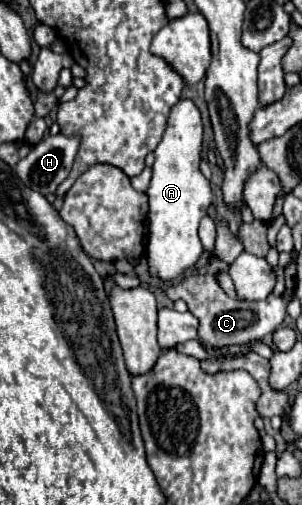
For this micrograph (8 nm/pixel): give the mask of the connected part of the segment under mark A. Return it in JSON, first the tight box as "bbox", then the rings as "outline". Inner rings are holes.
{"bbox":[146,98,212,280],"outline":[[[190,98],[178,100],[170,114],[164,136],[154,150],[154,166],[152,166],[152,182],[148,188],[150,198],[150,212],[148,212],[148,246],[146,246],[146,260],[150,270],[164,278],[172,280],[180,272],[190,270],[200,254],[202,244],[198,238],[198,224],[208,214],[208,206],[212,202],[210,182],[200,172],[202,160],[202,116],[196,104]]]}

